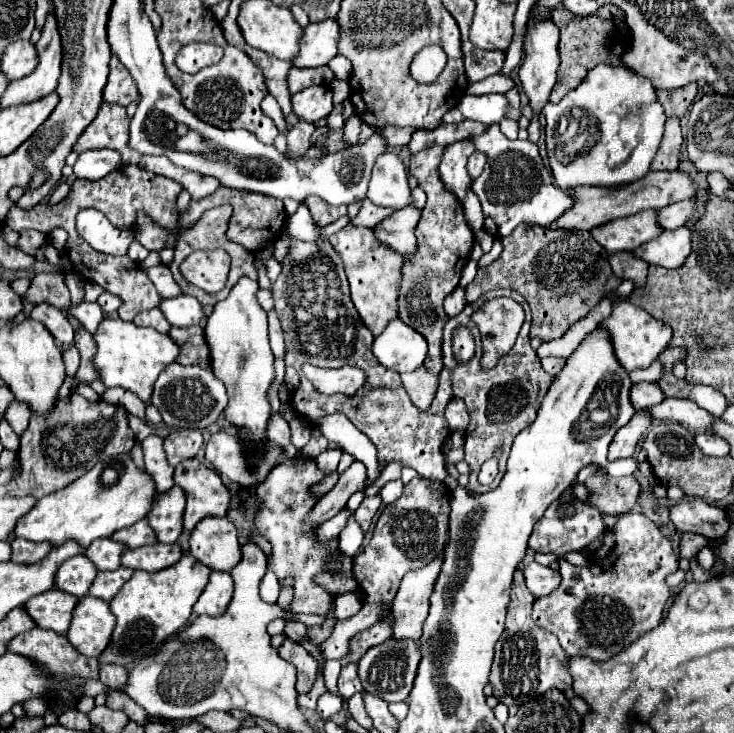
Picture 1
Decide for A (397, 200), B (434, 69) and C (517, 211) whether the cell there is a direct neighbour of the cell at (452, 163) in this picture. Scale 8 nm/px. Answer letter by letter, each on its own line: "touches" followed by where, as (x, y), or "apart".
A: apart
B: apart
C: touches (471, 142)

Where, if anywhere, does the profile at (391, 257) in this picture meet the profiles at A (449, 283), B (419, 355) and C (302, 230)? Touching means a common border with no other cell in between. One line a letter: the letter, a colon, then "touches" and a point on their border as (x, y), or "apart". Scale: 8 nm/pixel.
A: touches (398, 287)
B: touches (385, 326)
C: touches (339, 229)

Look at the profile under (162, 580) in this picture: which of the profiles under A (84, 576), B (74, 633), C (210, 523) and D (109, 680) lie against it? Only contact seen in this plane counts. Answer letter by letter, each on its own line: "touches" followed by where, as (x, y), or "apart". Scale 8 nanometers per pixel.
A: apart
B: touches (112, 630)
C: touches (200, 561)
D: touches (115, 664)

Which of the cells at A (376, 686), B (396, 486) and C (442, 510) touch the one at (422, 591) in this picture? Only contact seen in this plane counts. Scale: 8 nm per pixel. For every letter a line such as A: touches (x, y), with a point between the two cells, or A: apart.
A: touches (403, 639)
B: apart
C: touches (411, 571)

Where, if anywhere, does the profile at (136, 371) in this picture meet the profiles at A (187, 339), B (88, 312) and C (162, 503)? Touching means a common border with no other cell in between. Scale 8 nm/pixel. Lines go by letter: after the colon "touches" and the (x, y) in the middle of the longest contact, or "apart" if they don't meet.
A: touches (174, 343)
B: touches (97, 326)
C: apart

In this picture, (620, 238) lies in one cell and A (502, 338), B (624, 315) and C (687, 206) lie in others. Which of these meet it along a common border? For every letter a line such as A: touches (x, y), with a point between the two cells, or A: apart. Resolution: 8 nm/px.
A: apart
B: apart
C: touches (656, 221)

